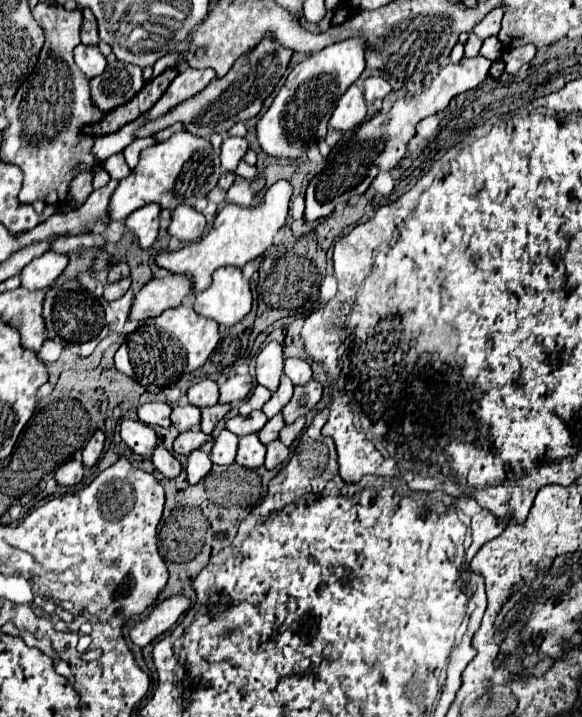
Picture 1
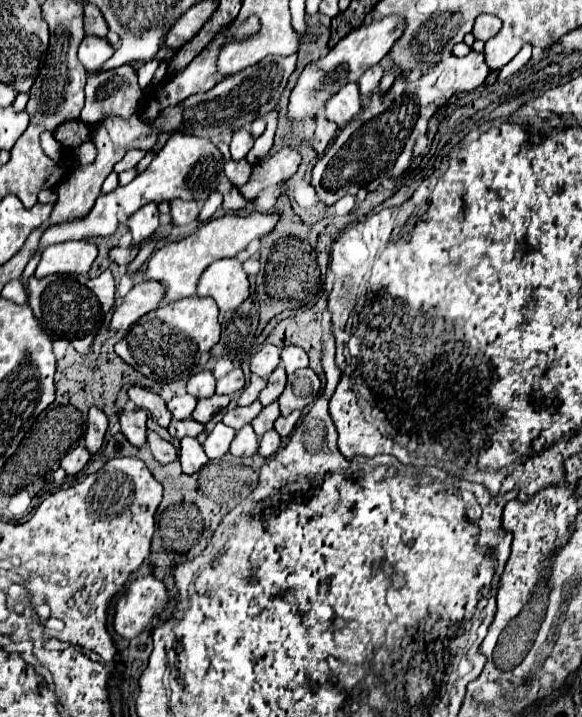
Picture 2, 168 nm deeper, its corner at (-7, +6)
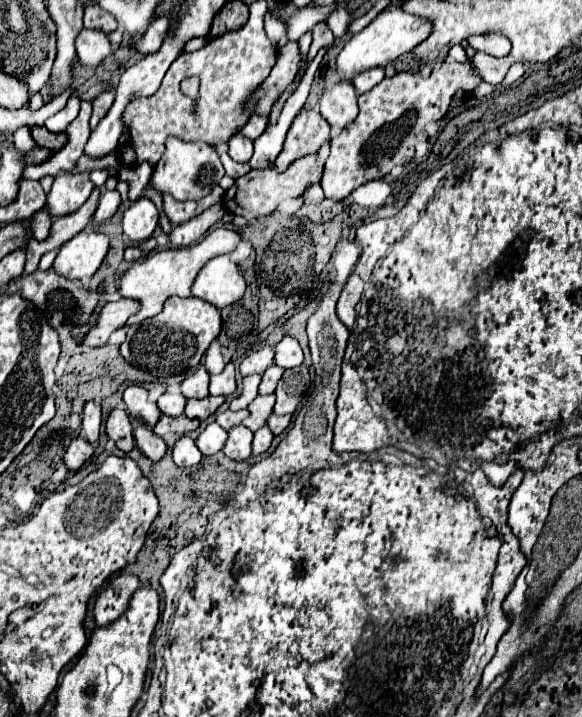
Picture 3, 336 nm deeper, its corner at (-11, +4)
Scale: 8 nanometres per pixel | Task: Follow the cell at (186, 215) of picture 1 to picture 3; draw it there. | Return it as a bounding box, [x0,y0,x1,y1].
[164,195,196,225]

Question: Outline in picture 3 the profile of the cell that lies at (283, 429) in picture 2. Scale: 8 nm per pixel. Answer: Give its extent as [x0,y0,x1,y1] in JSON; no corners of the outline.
[268,415,292,435]

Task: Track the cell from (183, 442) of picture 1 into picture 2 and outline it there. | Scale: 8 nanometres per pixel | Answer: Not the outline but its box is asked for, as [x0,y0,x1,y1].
[168,419,204,439]

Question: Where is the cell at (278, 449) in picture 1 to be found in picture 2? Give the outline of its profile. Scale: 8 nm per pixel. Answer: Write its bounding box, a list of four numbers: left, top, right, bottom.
[258,429,280,457]

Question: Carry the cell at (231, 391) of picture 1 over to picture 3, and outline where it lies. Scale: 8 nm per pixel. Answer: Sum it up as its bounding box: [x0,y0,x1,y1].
[210,363,236,397]

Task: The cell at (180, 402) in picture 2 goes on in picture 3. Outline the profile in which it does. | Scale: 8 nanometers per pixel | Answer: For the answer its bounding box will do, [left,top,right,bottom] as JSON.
[158,393,186,417]

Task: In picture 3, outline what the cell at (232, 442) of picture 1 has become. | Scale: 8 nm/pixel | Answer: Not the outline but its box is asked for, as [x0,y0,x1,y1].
[196,423,228,455]

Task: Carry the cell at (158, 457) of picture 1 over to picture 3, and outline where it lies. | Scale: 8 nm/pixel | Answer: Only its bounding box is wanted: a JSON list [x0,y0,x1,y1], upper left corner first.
[132,421,168,461]

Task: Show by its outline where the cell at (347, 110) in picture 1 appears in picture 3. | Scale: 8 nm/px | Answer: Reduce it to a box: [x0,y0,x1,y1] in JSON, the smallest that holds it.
[320,81,358,138]

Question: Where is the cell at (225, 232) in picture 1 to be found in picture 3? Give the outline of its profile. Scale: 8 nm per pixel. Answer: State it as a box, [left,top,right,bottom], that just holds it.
[120,227,242,325]

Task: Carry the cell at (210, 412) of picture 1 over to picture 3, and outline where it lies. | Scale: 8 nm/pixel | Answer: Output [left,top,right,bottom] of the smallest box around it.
[184,395,226,421]

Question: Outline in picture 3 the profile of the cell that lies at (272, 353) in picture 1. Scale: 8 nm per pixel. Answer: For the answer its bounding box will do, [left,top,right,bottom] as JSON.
[240,347,274,375]

